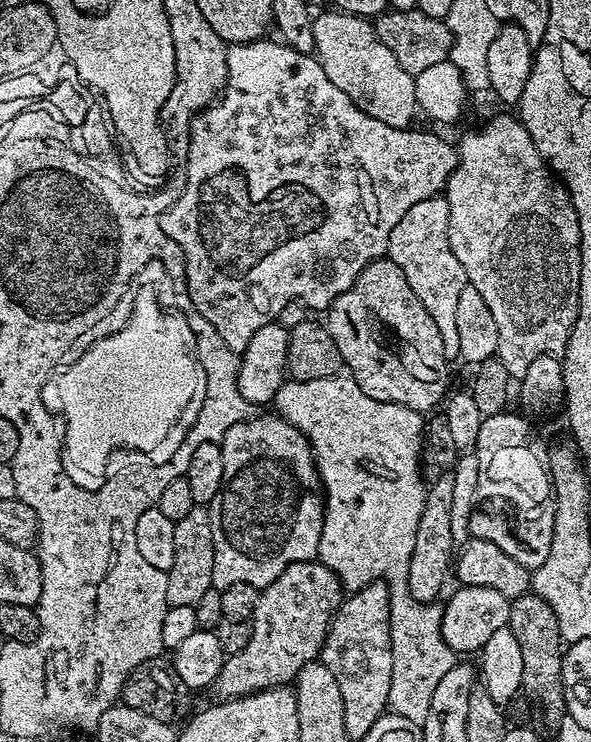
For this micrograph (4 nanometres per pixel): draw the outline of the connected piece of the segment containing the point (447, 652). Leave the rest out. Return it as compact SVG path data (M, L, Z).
M344 374L318 378L317 380L298 380L289 379L281 388L280 393L276 395L274 401L279 415L283 416L296 428L300 429L308 437L309 444L314 449L316 457L316 471L322 477L323 487L326 489L326 509L324 512L324 539L321 543L318 553L320 563L334 570L334 574L340 579L341 585L348 590L357 590L365 588L368 584L374 584L380 581L390 582L390 610L389 624L392 625L390 638L392 639L392 661L394 670L392 671L392 681L390 682L390 698L388 699L388 708L397 712L402 718L410 718L410 722L423 725L426 714L430 714L430 702L434 699L434 689L438 687L438 682L442 682L442 677L453 666L458 663L457 653L452 651L452 647L444 640L444 610L439 603L421 602L410 591L408 583L408 564L411 562L412 551L418 534L418 524L422 518L424 509L424 497L426 495L426 484L420 481L420 447L421 450L426 444L426 420L421 413L413 408L407 408L401 404L391 404L370 398L359 388L355 380Z

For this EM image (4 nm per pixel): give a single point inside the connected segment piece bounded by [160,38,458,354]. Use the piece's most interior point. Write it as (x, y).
(292, 190)

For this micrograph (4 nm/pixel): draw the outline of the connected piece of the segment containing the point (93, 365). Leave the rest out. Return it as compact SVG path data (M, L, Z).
M152 290L137 291L136 304L126 326L82 353L68 365L64 380L60 380L60 384L49 385L48 392L45 392L48 404L52 404L52 408L64 408L64 416L68 416L62 439L66 442L68 468L72 468L70 476L76 476L76 480L80 480L80 484L88 484L88 488L96 488L96 484L100 484L100 464L116 454L116 444L140 444L140 448L152 448L152 444L168 432L168 424L176 420L176 412L180 412L180 408L184 408L184 404L204 388L204 372L200 372L202 365L188 356L188 352L192 352L192 344L188 344L188 328L184 328L184 320L164 316L164 312L156 308L156 295Z

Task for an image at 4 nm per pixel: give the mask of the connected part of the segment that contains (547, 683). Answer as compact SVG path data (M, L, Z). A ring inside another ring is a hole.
M529 590L525 596L512 600L512 613L508 619L514 638L522 646L522 689L523 695L532 703L533 713L552 726L559 725L566 715L564 683L562 682L562 662L564 661L564 639L558 630L558 618L551 609L550 602Z

